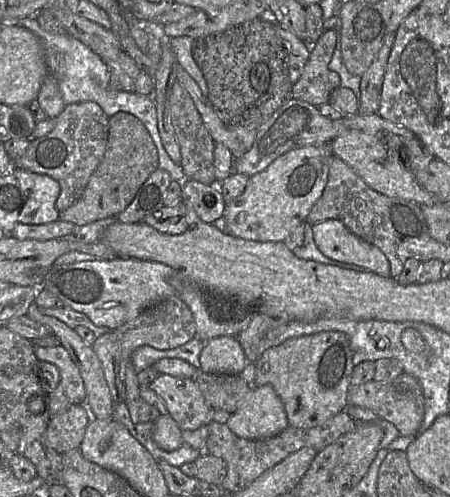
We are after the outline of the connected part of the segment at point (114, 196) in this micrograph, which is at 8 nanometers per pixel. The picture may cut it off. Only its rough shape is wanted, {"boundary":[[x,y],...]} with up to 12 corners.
{"boundary":[[137,117],[108,118],[101,163],[59,213],[81,227],[116,219],[159,168]]}

